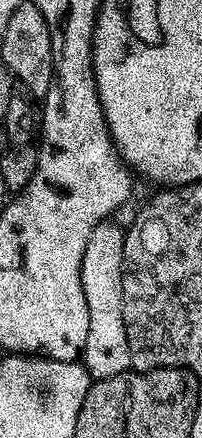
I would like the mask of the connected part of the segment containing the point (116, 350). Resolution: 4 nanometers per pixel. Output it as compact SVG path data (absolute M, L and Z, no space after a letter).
M101 223L89 235L81 263L81 287L85 287L85 303L89 303L89 339L83 348L81 363L95 381L121 375L131 369L129 343L123 322L123 238L124 226Z

